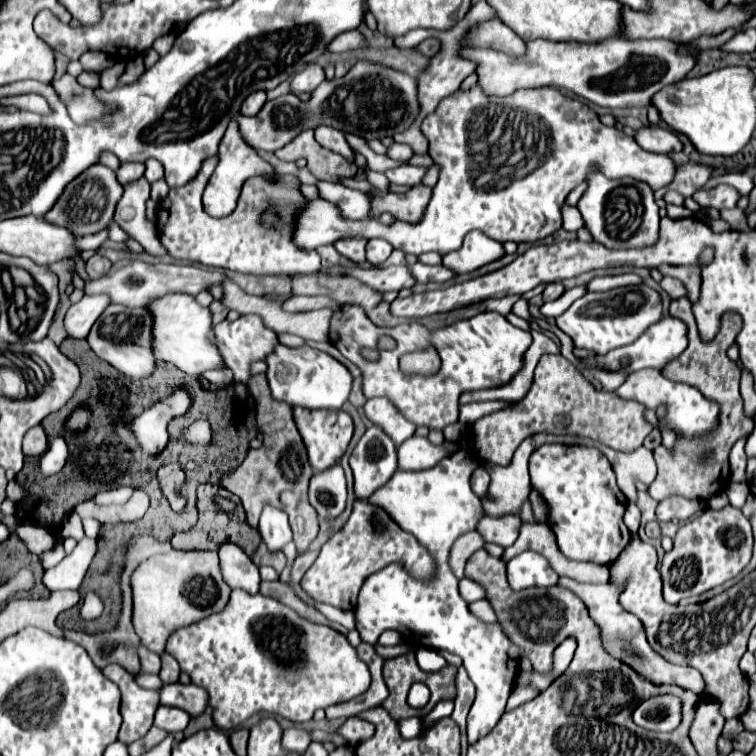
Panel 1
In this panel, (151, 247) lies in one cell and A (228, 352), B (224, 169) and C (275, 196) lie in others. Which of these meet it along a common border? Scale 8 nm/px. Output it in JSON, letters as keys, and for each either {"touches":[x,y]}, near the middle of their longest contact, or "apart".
{"A":"apart","B":"apart","C":{"touches":[159,239]}}

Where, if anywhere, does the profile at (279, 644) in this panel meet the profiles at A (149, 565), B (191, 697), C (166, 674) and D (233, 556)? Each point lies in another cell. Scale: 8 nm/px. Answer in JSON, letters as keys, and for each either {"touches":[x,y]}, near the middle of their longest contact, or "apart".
{"A":{"touches":[195,621]},"B":{"touches":[205,690]},"C":{"touches":[175,659]},"D":{"touches":[246,591]}}

